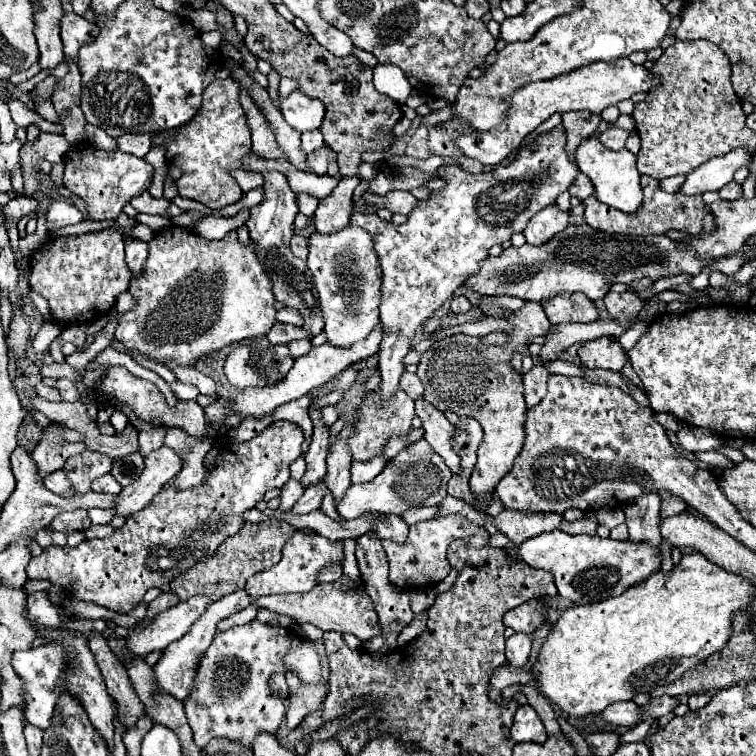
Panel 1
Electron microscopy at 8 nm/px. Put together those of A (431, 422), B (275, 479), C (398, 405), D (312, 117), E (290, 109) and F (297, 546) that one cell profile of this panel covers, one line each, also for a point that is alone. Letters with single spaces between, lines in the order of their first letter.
A
B
C
D E
F

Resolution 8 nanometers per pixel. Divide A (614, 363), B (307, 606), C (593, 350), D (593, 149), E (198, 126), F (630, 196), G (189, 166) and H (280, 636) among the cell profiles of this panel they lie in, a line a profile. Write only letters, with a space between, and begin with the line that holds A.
A C
B
D F
E G
H

